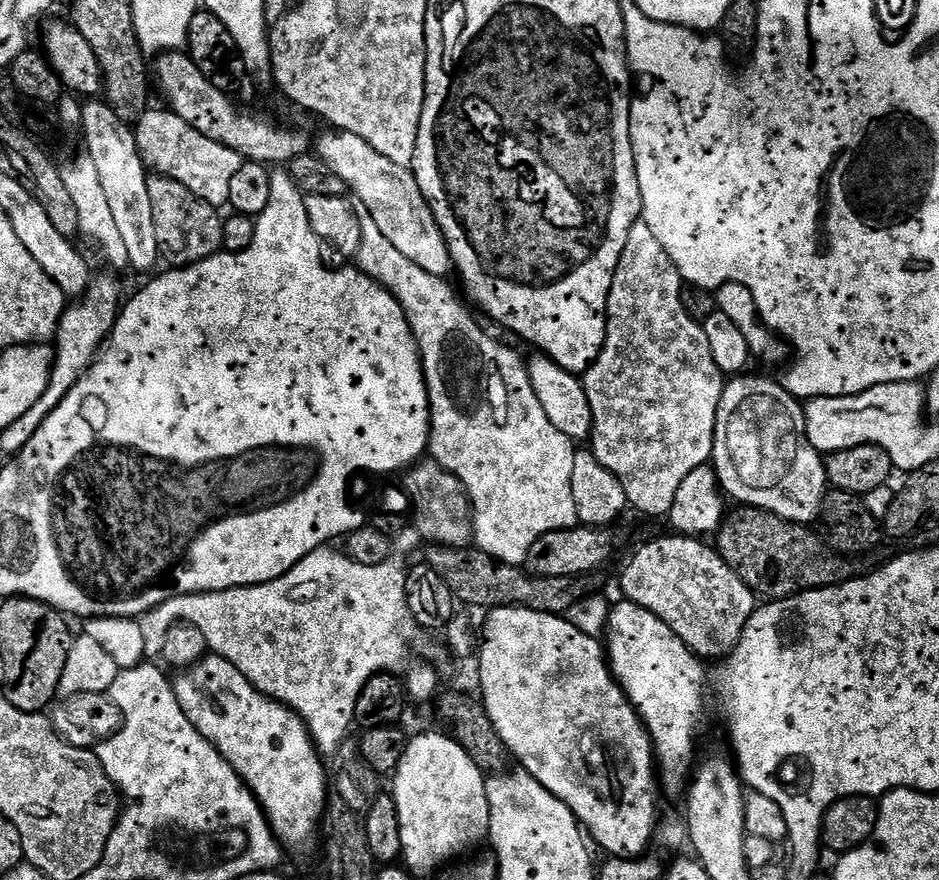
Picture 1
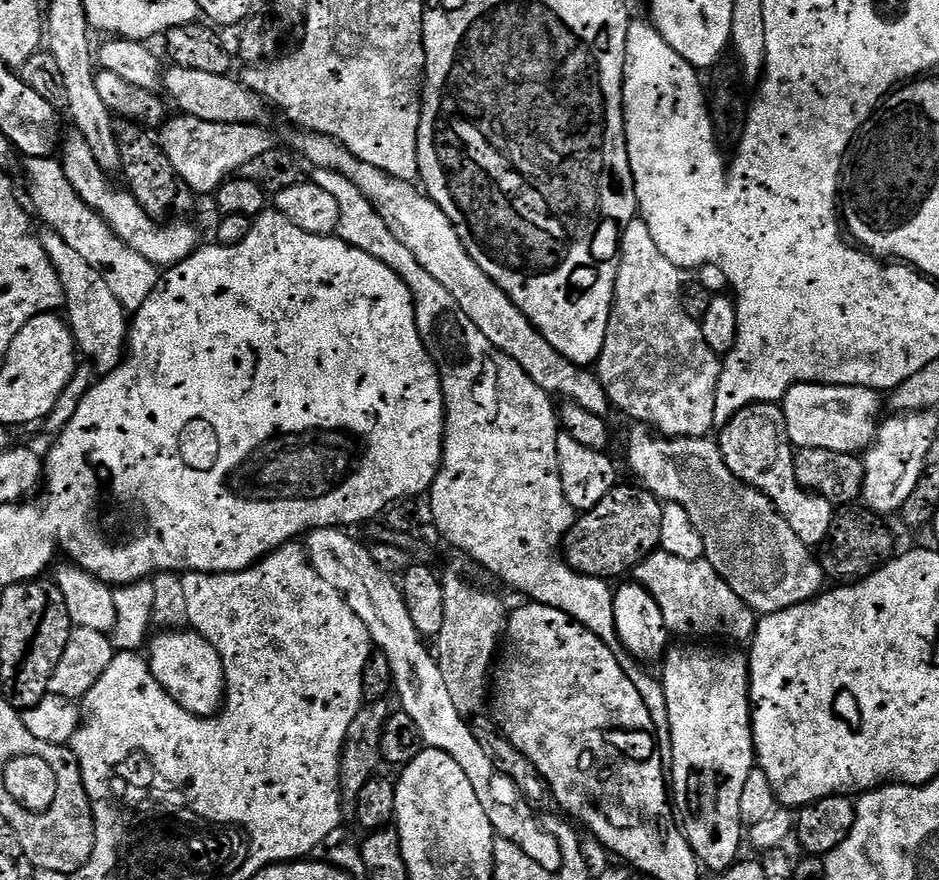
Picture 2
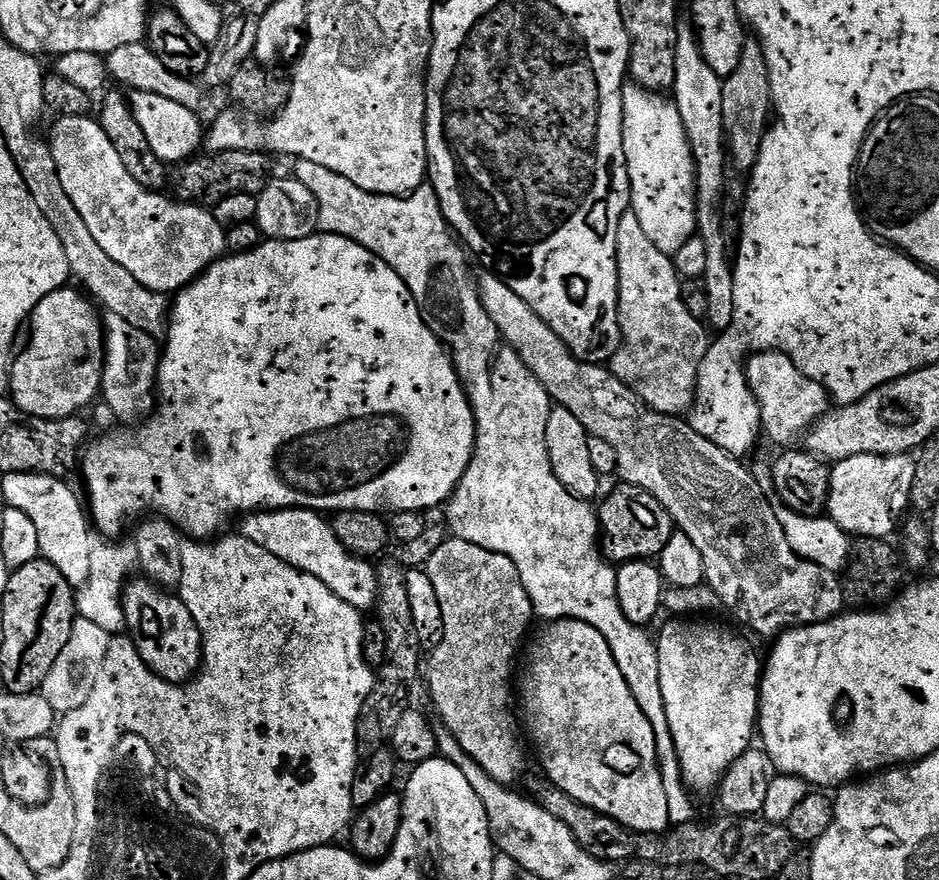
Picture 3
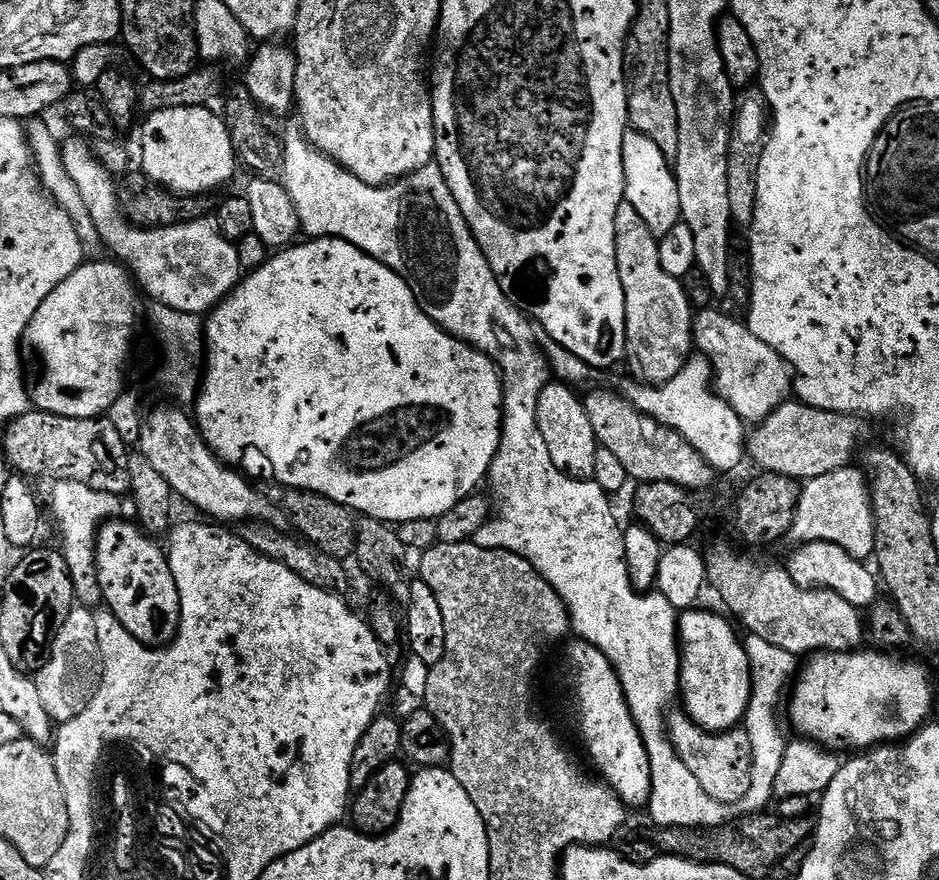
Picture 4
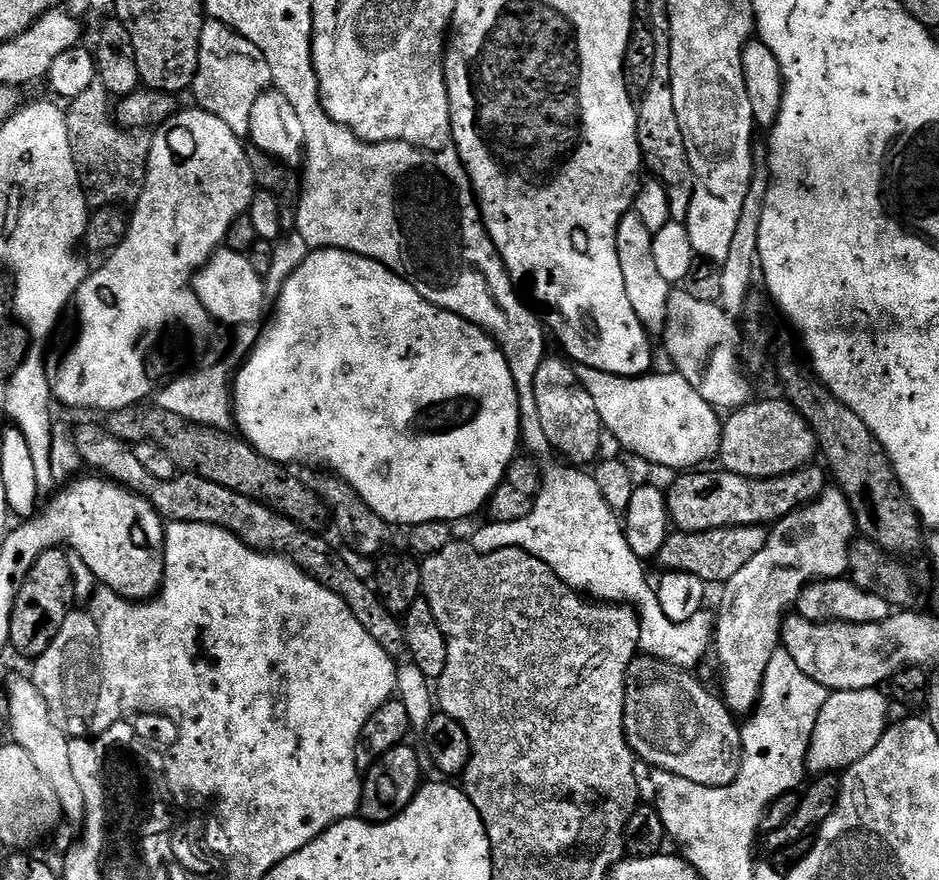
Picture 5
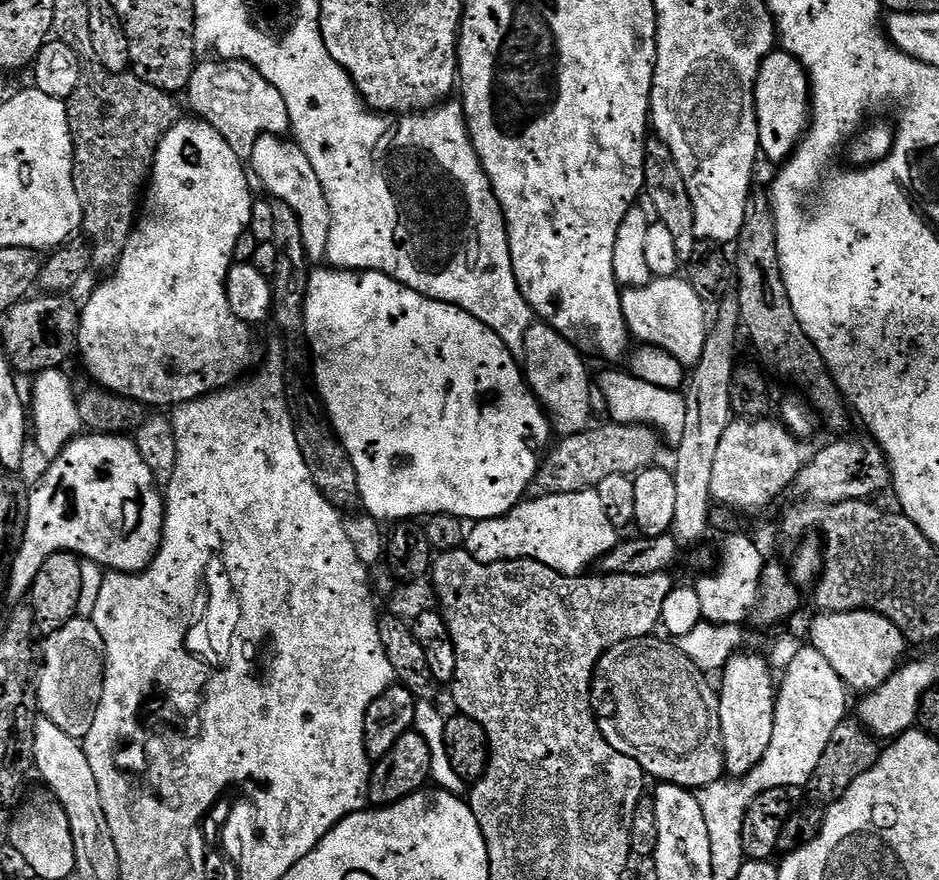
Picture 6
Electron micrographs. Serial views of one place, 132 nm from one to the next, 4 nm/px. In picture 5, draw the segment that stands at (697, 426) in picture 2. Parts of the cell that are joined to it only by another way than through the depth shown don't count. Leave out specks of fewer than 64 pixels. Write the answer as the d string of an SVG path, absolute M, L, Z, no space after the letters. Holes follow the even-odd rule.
M636 211L625 212L616 231L616 249L618 262L622 266L622 278L626 282L626 294L630 298L630 306L634 306L634 314L644 323L649 333L663 333L664 324L668 320L670 303L670 283L662 278L661 272L654 262L654 233L642 222Z

